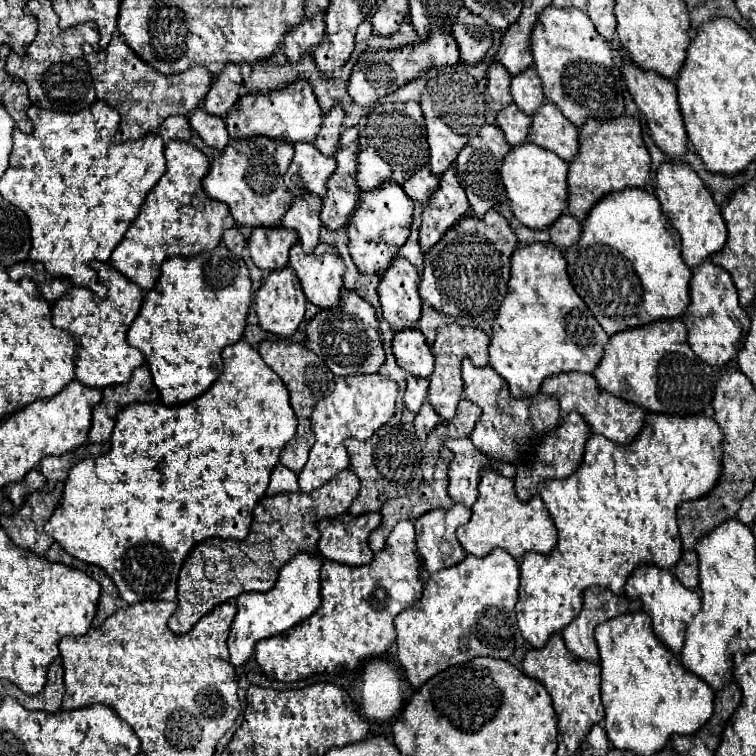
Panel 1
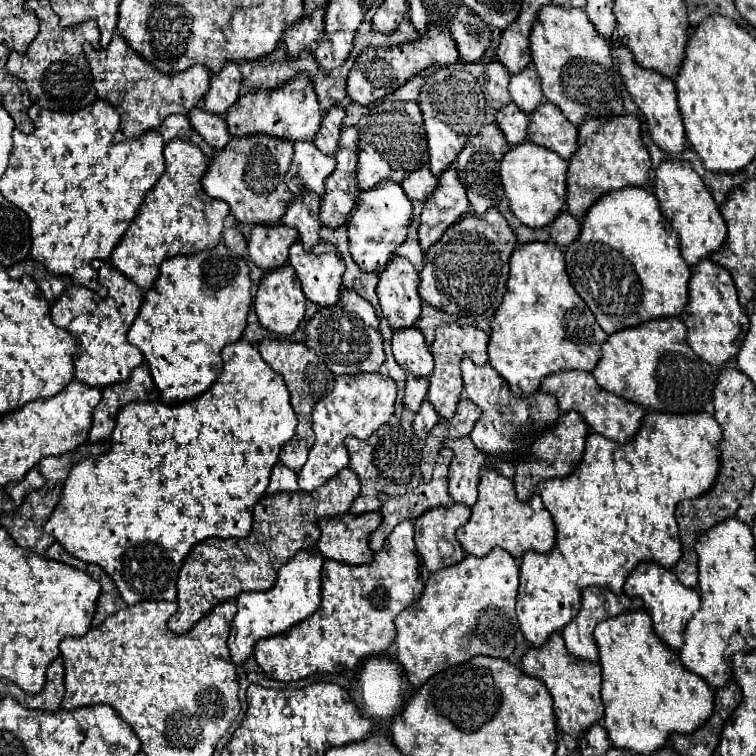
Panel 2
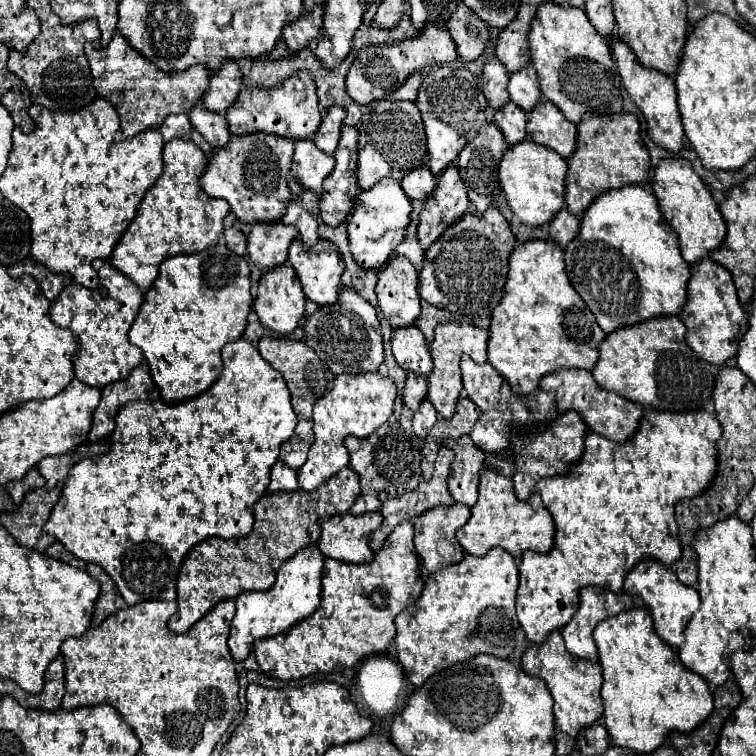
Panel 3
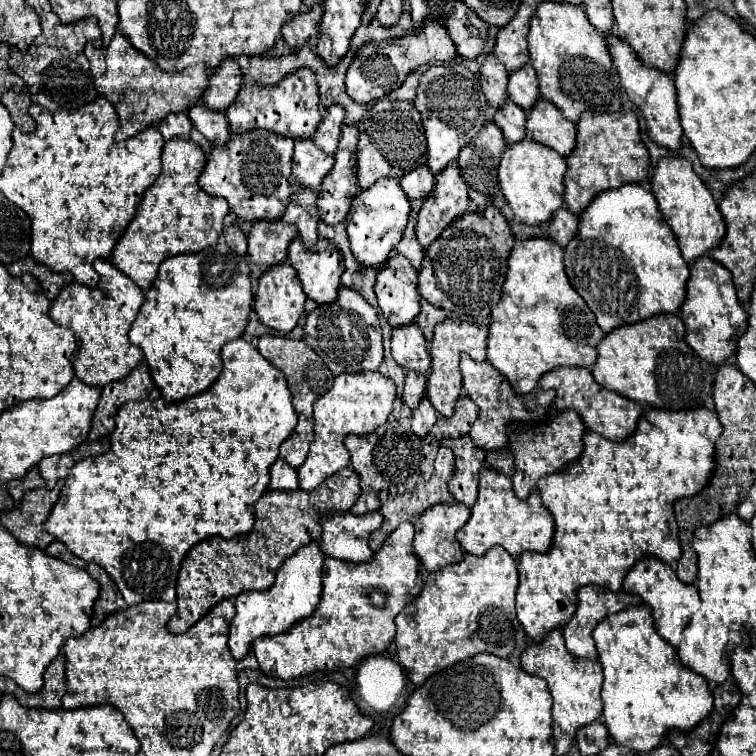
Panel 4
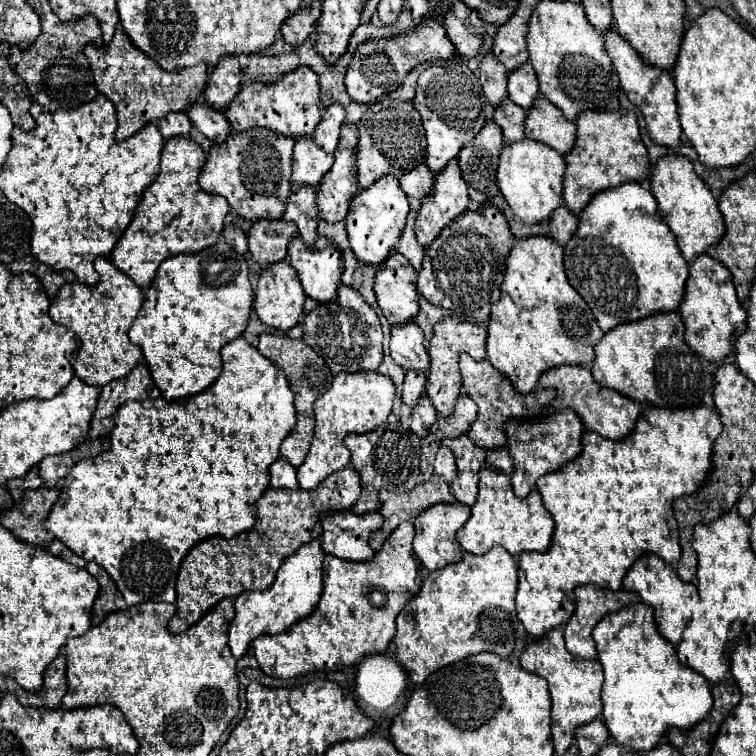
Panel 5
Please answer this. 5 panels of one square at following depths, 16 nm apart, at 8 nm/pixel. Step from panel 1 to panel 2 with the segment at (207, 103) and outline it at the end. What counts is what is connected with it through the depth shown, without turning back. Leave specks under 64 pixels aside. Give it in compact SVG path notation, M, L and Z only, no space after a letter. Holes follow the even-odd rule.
M234 62L224 64L222 72L212 76L210 90L204 96L204 110L210 114L220 114L228 112L228 108L238 100L242 90L242 74L240 66Z

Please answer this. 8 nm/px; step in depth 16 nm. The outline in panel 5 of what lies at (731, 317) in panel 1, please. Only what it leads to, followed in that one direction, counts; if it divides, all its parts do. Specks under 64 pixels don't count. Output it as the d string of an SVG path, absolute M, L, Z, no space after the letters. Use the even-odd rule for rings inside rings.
M698 256L690 266L690 278L686 282L686 296L680 304L680 316L684 320L686 344L708 362L722 362L734 352L734 344L746 330L746 310L736 298L732 276L724 264L710 256Z

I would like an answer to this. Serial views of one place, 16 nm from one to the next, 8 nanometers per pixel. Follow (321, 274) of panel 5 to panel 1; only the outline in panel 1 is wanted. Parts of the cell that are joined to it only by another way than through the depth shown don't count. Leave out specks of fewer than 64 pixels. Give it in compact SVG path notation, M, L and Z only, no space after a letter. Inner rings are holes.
M300 244L290 250L290 266L294 268L306 298L318 308L334 308L340 302L342 276L346 272L344 260L338 258L334 248L322 256L304 254Z

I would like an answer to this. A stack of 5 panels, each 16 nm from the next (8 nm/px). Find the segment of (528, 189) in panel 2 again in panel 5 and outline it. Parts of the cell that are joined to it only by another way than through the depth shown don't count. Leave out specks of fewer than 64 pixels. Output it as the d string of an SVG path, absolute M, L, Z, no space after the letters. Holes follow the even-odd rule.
M520 140L516 144L506 144L498 166L498 186L512 208L514 216L524 224L540 224L550 218L550 214L564 204L562 200L562 176L566 170L564 158L546 144L536 140Z

